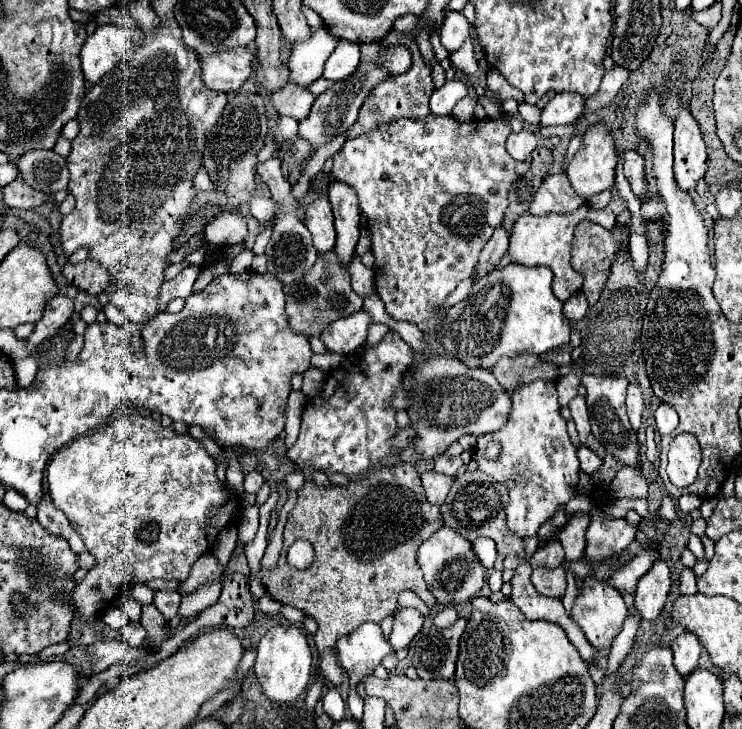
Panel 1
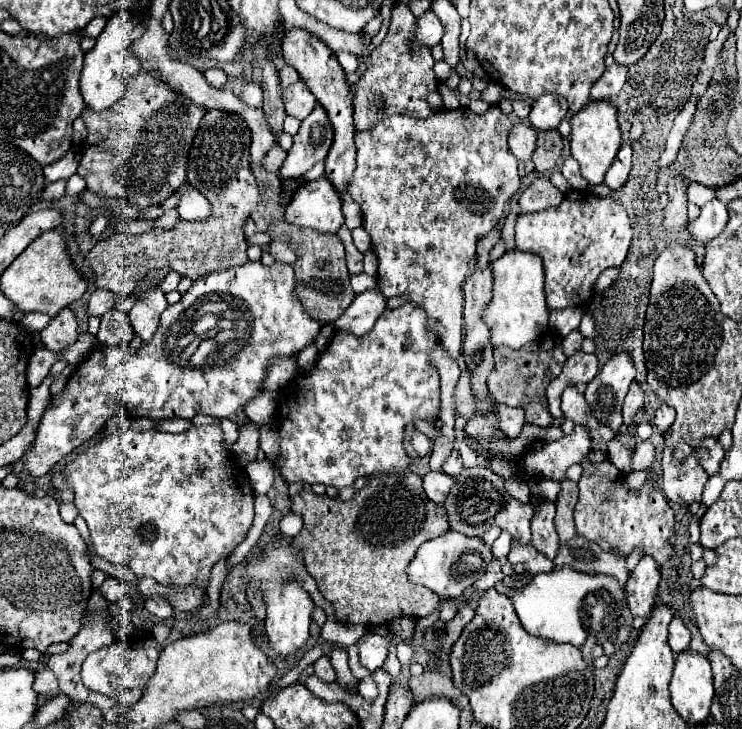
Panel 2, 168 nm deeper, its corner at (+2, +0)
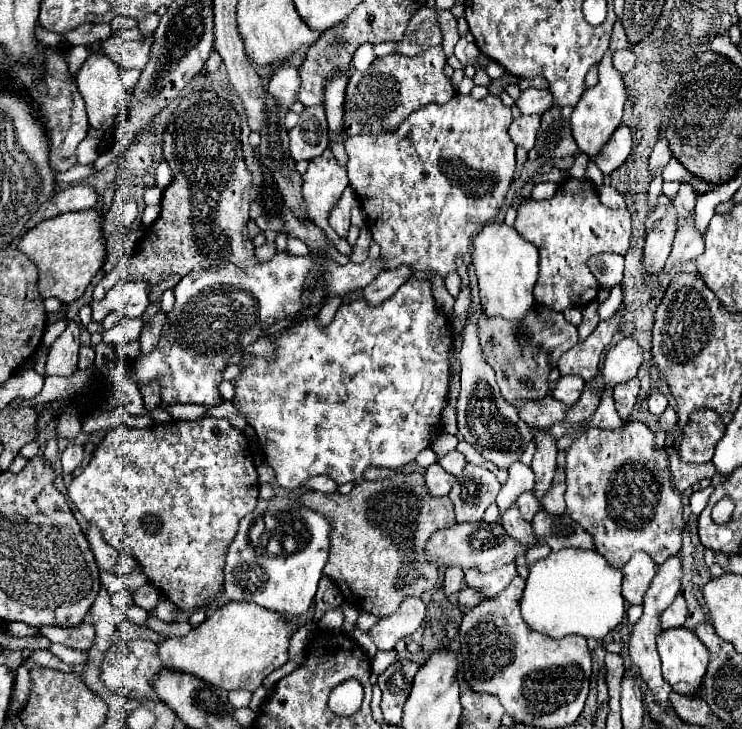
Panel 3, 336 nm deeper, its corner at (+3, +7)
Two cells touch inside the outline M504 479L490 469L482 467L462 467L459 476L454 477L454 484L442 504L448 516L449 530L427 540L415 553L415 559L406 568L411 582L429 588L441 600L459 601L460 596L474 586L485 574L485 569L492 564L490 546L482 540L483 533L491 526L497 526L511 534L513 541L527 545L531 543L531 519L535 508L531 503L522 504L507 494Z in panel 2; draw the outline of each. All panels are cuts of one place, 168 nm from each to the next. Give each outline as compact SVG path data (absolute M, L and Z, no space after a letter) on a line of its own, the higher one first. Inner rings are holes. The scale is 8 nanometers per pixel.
M462 467L459 476L454 477L454 484L442 504L448 516L449 528L470 537L483 537L491 526L497 526L511 534L513 541L527 545L531 543L531 519L535 508L531 503L522 504L507 494L504 479L490 469L482 467Z
M449 529L441 536L427 540L419 548L415 559L406 568L406 574L411 582L429 588L441 600L459 601L465 589L474 586L483 577L493 558L490 546L482 538L470 537Z

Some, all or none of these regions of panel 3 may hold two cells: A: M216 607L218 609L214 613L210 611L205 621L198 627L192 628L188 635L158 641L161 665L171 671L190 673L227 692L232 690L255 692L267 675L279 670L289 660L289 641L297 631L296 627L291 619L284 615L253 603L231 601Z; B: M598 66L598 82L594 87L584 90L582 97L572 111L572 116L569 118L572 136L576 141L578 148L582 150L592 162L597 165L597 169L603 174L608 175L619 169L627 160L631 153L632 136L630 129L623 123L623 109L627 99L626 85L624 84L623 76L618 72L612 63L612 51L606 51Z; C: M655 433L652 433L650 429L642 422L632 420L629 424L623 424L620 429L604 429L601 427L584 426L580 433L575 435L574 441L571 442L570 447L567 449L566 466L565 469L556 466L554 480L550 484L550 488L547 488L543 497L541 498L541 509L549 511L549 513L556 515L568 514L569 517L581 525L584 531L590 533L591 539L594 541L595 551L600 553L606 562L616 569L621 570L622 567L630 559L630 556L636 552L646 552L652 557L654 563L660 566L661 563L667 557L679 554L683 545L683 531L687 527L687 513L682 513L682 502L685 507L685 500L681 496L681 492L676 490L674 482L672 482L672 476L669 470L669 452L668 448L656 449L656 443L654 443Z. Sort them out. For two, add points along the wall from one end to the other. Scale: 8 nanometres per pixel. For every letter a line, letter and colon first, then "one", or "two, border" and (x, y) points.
A: one
B: two, border (622, 123), (611, 133), (592, 159)
C: two, border (565, 469), (565, 491), (565, 513)

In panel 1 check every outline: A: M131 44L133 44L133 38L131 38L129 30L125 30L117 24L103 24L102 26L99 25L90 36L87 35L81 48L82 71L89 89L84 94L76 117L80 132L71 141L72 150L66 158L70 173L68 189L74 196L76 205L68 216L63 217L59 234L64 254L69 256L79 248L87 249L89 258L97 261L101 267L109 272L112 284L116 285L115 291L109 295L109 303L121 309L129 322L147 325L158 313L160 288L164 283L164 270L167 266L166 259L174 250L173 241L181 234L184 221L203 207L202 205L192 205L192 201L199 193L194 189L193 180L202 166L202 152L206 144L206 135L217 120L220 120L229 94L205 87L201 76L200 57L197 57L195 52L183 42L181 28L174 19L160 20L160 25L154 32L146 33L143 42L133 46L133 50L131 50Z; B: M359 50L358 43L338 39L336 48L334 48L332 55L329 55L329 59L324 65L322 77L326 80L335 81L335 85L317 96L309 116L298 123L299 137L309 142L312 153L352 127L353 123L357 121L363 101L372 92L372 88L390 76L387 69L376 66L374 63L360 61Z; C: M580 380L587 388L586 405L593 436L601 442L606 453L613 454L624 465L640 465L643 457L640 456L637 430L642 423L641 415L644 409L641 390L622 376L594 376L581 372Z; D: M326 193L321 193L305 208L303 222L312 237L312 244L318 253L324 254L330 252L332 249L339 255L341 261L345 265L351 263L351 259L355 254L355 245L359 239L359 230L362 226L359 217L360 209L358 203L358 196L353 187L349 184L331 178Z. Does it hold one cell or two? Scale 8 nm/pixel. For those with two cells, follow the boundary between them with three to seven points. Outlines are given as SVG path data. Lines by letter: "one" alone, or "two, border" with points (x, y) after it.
A: two, border (130, 49), (128, 55), (120, 64), (117, 64), (89, 88)
B: two, border (360, 61), (350, 74), (335, 82)
C: two, border (629, 383), (625, 393), (625, 410), (630, 425), (636, 431)
D: two, border (323, 193), (327, 196), (333, 215), (335, 230), (334, 248)

